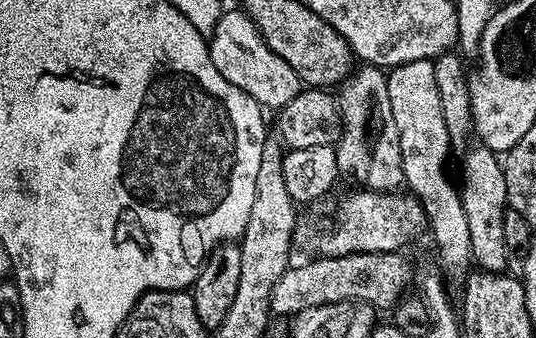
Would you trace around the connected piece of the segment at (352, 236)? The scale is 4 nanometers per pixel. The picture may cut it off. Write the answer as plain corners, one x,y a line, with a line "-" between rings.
359,192
363,194
351,194
345,197
335,210
335,218
327,222
318,230
309,223
300,221
297,226
297,242
308,246
315,256
336,258
337,256
349,256
350,254
394,254
402,251
406,242
411,242
419,233
425,230
425,215
423,205
415,199
410,192

